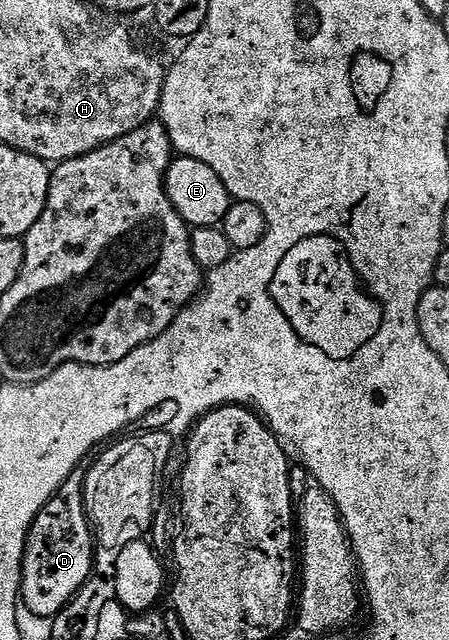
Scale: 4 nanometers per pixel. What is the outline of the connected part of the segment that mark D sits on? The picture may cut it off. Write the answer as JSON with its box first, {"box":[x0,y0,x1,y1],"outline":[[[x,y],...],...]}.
{"box":[23,459,94,615],"outline":[[[81,459],[68,477],[71,483],[64,482],[51,501],[36,515],[29,530],[24,551],[27,554],[27,569],[24,569],[23,580],[27,603],[31,603],[35,613],[47,615],[59,609],[85,577],[85,561],[90,556],[85,552],[85,524],[89,518],[81,479],[85,479],[93,463],[94,459]]]}

